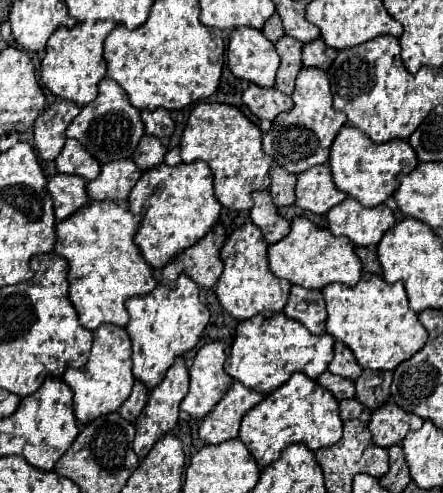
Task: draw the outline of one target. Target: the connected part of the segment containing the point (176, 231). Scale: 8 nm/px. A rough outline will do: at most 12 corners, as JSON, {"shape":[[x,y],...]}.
{"shape":[[206,162],[142,172],[128,196],[144,260],[164,268],[218,220]]}

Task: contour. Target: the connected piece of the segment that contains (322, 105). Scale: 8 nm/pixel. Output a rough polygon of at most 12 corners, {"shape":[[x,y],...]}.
{"shape":[[302,68],[294,108],[264,134],[292,174],[324,164],[346,126],[326,72]]}

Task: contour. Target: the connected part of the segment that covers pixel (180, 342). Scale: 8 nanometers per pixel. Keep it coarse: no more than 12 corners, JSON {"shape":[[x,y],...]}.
{"shape":[[186,274],[128,298],[132,374],[154,388],[210,312]]}

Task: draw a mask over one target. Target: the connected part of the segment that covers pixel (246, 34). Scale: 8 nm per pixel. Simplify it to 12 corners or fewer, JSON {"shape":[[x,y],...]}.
{"shape":[[234,28],[228,66],[236,78],[274,86],[280,56],[262,30]]}

